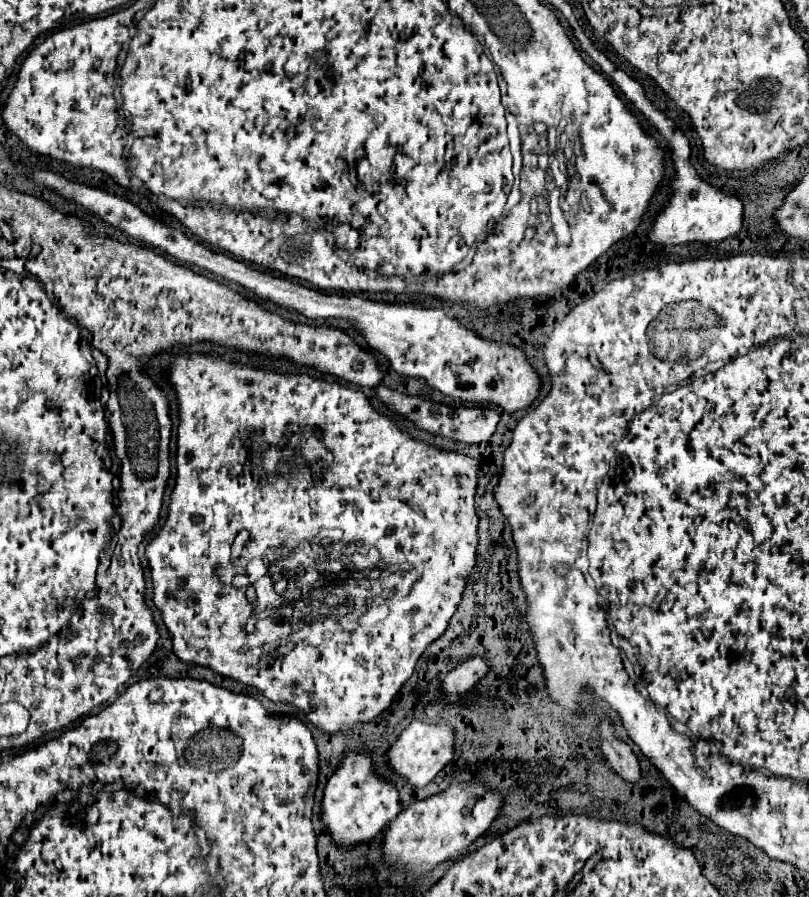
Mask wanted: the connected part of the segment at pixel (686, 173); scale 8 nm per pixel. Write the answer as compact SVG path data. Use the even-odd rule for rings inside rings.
M617 80L615 84L625 94L625 98L631 100L639 108L639 112L649 120L649 124L653 124L657 128L657 132L669 142L675 170L677 170L677 178L673 182L673 196L671 196L669 204L665 206L665 210L655 218L653 230L649 232L649 240L655 244L687 244L687 242L709 244L709 242L721 242L729 236L739 234L741 224L743 224L741 200L735 196L723 194L721 190L717 190L715 186L711 186L699 178L697 170L691 164L691 144L689 144L687 136L681 132L681 128L677 128L673 124L671 118L665 116L665 112L661 112L645 96L645 90L637 80Z

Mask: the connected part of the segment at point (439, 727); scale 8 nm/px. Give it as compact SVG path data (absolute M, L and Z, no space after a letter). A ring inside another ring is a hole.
M413 720L409 728L403 730L399 740L389 750L391 768L401 774L413 786L429 784L451 760L455 752L455 732L447 724L427 724L421 720Z

